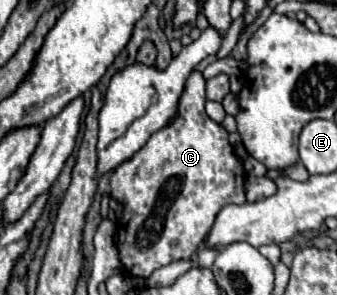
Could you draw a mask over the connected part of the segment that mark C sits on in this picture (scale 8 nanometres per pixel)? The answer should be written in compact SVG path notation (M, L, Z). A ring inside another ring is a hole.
M193 70L185 82L175 120L167 128L155 132L129 162L121 164L111 174L111 198L119 200L123 206L123 214L117 222L117 250L125 272L133 278L147 278L165 264L183 258L189 260L203 244L219 210L227 204L245 202L243 180L245 170L231 148L227 130L205 114L205 78L199 70Z

